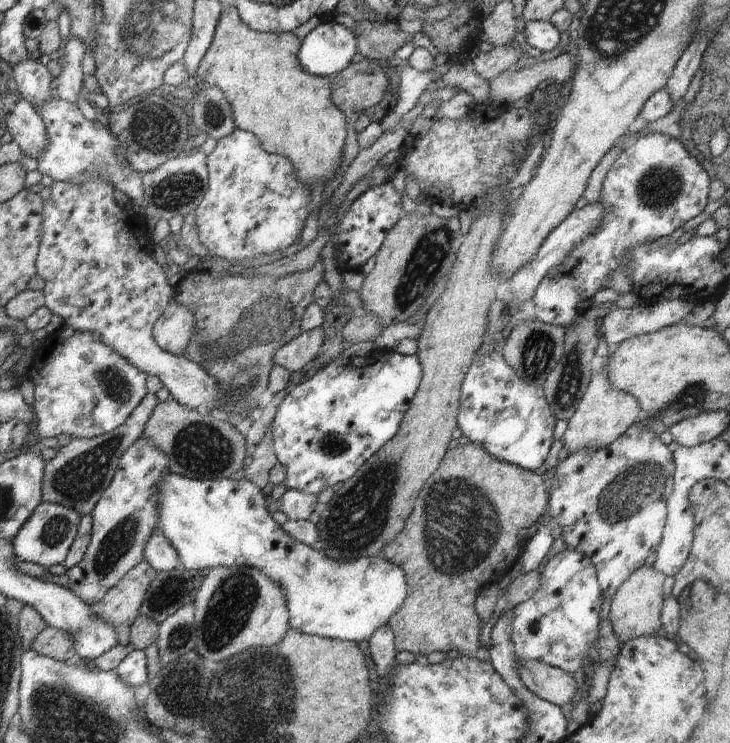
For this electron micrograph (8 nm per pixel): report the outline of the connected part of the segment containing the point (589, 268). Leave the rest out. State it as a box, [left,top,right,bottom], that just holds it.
[533,134,711,328]

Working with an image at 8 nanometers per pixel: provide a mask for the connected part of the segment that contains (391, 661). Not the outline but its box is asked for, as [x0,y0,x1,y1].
[369,624,396,679]

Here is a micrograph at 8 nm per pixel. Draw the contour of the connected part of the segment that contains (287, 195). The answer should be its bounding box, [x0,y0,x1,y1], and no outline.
[194,129,311,261]

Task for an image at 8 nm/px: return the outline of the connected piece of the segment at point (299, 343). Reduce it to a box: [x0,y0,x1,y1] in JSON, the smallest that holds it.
[272,327,325,375]

